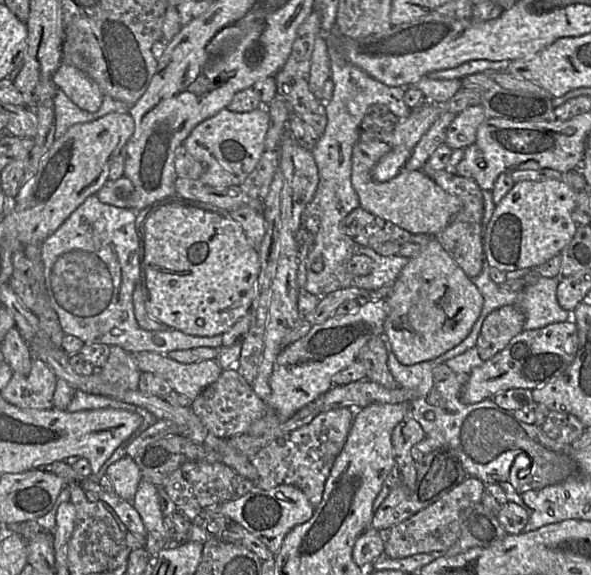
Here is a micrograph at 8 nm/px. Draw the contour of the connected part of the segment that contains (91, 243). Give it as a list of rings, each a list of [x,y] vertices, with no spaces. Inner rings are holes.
[[[92,194],[41,245],[41,260],[46,291],[66,335],[80,338],[85,344],[119,346],[129,353],[154,352],[167,355],[177,350],[199,347],[221,348],[222,335],[198,337],[178,330],[146,331],[135,318],[133,293],[140,281],[139,241],[136,212],[102,203]]]

